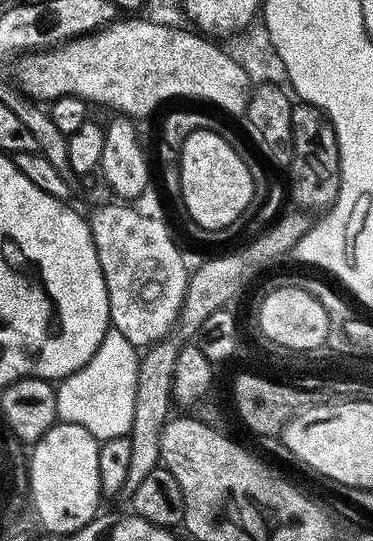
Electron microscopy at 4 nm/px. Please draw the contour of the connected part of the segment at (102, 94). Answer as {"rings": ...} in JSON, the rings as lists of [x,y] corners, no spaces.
{"rings":[[[142,16],[127,18],[130,18],[127,22],[115,20],[109,26],[104,26],[92,34],[73,38],[70,42],[63,42],[61,46],[21,55],[17,59],[16,82],[22,93],[46,104],[65,94],[75,94],[87,104],[99,102],[102,106],[111,106],[114,112],[121,112],[131,120],[139,120],[138,118],[144,117],[145,114],[152,113],[161,102],[166,102],[169,98],[199,98],[202,102],[219,106],[223,115],[245,115],[252,93],[252,83],[244,68],[236,64],[219,43],[218,46],[214,43],[217,41],[198,32],[180,32],[172,27],[162,27],[160,24],[148,22]]]}

